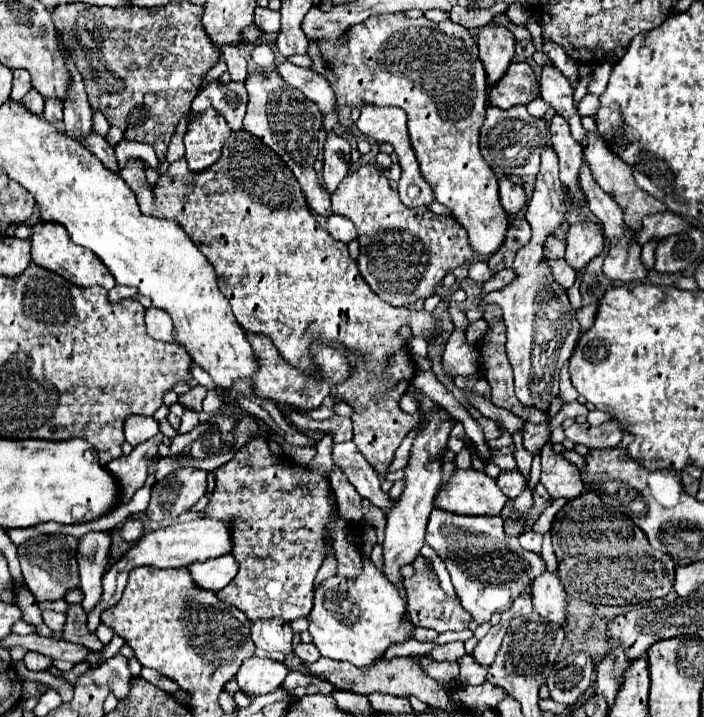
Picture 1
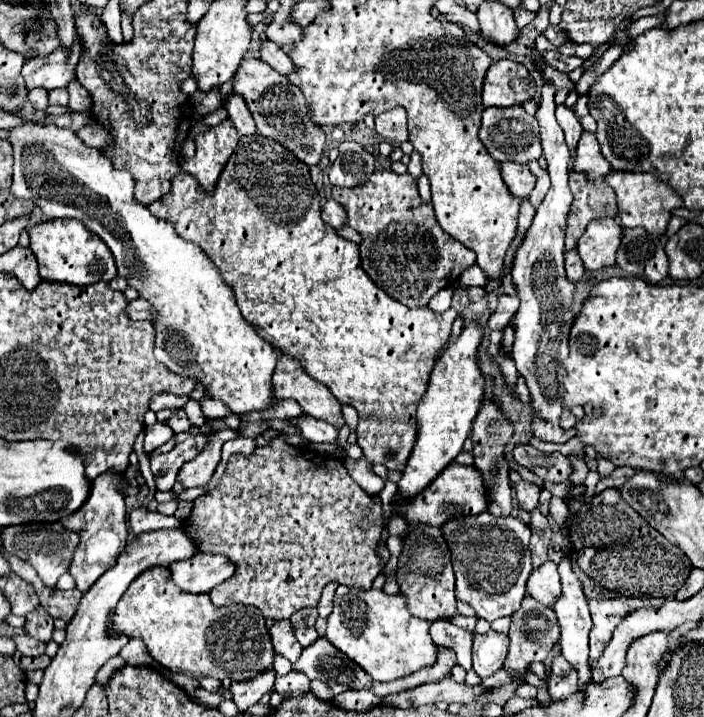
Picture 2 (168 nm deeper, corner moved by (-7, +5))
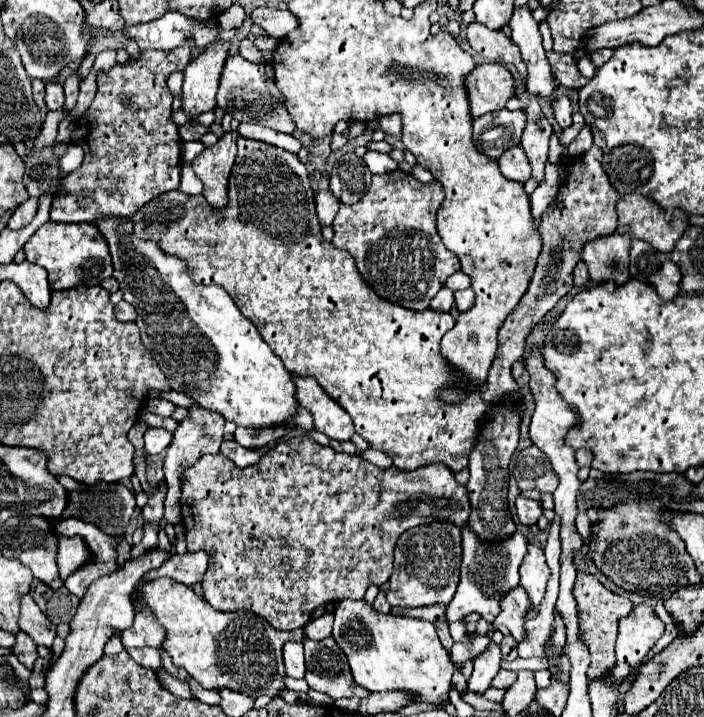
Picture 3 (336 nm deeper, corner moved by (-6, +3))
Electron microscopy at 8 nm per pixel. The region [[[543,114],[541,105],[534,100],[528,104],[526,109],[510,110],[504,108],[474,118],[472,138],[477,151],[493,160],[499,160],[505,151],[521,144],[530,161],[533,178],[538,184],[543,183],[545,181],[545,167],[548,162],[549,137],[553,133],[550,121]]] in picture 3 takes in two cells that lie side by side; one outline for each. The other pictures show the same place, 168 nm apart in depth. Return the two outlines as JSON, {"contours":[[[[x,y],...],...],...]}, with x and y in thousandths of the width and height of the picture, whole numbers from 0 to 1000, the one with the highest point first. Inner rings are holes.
{"contours":[[[[756,141],[744,153],[749,156],[750,169],[741,188],[740,204],[753,225],[757,248],[767,257],[774,252],[780,191],[786,185],[784,174],[771,160],[764,141]]],[[[716,151],[673,165],[670,192],[678,211],[709,223],[717,211],[740,201],[749,169],[744,152]]]]}

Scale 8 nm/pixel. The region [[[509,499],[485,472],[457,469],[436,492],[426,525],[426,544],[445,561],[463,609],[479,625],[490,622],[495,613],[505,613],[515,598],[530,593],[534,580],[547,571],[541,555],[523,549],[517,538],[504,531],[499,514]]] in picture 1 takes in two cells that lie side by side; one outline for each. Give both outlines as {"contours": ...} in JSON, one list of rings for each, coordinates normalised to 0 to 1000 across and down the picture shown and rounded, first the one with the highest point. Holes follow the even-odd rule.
{"contours":[[[[649,654],[619,686],[616,707],[642,718],[703,720],[712,717],[723,696],[689,658]]],[[[614,707],[604,755],[632,782],[658,849],[680,872],[696,868],[703,855],[717,855],[732,834],[753,827],[759,809],[777,796],[768,774],[743,766],[734,750],[720,748],[716,724],[709,718],[642,718],[642,714]]]]}

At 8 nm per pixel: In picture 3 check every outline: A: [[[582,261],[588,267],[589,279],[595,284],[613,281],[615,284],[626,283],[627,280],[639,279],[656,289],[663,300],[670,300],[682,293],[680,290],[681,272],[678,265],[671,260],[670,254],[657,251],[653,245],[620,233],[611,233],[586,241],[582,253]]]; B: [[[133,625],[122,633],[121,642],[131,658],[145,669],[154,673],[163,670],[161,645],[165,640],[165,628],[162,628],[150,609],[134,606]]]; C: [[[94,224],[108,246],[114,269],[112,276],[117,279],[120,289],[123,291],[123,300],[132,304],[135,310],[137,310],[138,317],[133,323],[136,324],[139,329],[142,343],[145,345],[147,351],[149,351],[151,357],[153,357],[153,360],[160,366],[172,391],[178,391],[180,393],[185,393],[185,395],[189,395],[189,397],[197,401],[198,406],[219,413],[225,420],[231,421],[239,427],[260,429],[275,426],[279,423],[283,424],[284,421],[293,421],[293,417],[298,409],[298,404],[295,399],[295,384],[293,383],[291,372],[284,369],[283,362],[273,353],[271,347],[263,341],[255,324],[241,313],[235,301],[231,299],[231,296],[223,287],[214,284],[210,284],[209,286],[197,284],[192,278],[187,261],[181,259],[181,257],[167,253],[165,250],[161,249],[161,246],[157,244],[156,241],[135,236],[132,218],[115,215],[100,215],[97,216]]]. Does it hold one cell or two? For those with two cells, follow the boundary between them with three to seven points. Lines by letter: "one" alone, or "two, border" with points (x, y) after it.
A: two, border (632, 238), (627, 267), (630, 277)
B: two, border (159, 648), (145, 646), (127, 649)
C: one

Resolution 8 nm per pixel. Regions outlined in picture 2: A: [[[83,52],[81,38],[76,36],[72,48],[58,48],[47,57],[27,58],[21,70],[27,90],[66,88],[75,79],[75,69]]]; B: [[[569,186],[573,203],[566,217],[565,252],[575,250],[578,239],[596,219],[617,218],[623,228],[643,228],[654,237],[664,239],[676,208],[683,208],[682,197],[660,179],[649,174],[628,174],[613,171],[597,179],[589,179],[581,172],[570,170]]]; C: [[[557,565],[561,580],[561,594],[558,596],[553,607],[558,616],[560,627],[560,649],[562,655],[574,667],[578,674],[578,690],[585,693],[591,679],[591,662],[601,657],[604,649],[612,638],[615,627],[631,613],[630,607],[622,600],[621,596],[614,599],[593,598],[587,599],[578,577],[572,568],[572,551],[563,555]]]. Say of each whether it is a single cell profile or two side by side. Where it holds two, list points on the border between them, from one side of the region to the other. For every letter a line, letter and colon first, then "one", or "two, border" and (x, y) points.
A: one
B: two, border (605, 176), (607, 184), (613, 190), (616, 197), (617, 217)
C: two, border (587, 599), (586, 603), (592, 622), (588, 634), (588, 658), (591, 661)

